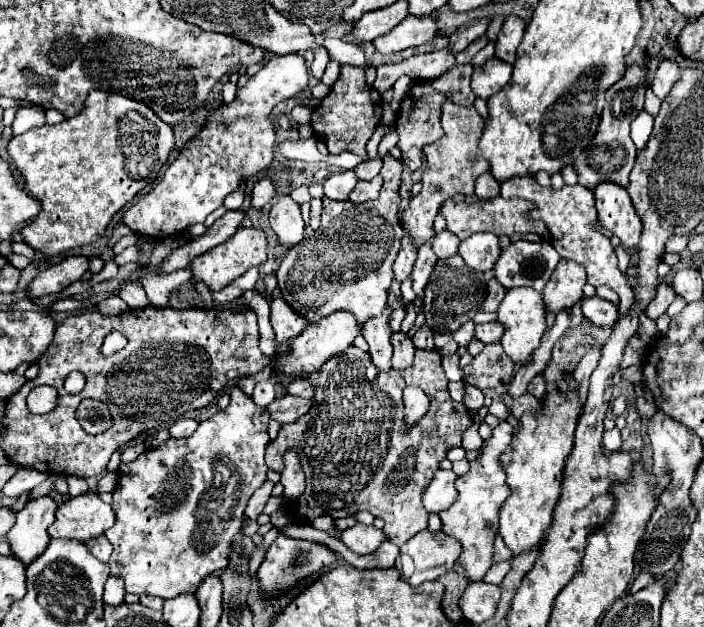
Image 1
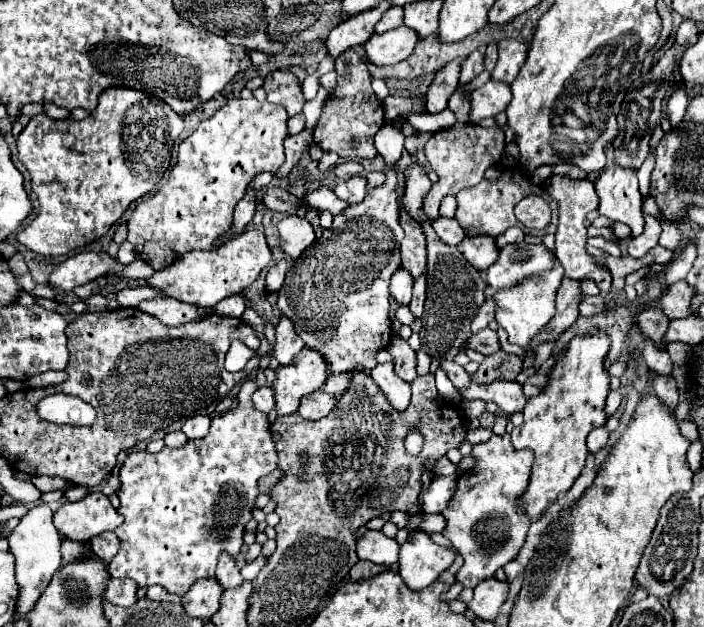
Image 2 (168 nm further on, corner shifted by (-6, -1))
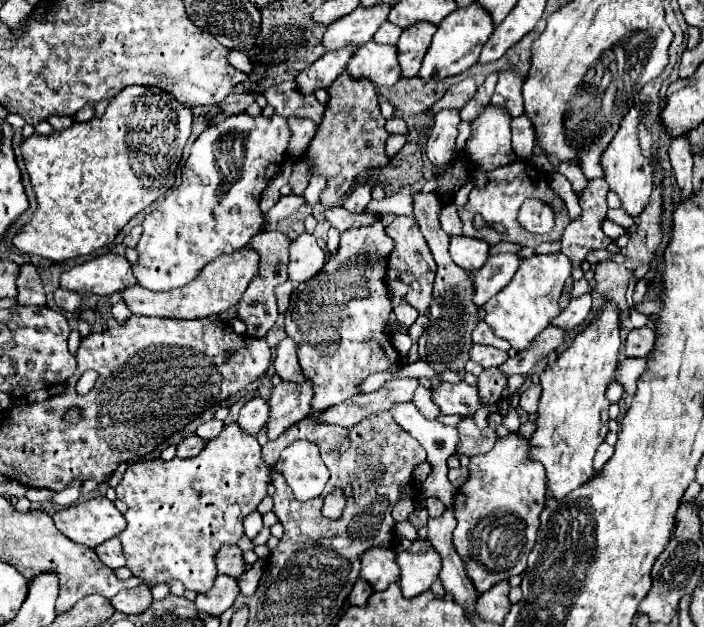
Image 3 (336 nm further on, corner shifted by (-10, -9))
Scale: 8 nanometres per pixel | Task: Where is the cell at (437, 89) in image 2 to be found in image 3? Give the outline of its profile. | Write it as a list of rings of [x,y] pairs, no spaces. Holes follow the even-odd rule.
[[[440,110],[434,116],[430,136],[426,142],[426,156],[436,170],[442,170],[452,158],[456,158],[456,136],[458,136],[460,116],[456,110]]]

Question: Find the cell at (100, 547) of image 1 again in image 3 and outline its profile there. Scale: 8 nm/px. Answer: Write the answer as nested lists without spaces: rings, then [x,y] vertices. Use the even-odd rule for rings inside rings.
[[[112,538],[112,540],[106,540],[104,544],[100,544],[96,548],[96,554],[98,558],[110,566],[112,570],[120,568],[120,566],[126,566],[126,560],[124,560],[124,554],[122,554],[122,546],[120,546],[120,540],[118,538]]]

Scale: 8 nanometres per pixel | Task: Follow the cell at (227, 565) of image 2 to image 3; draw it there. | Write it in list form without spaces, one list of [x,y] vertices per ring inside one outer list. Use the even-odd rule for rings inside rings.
[[[222,546],[216,552],[216,566],[218,566],[218,574],[230,574],[234,578],[240,578],[244,572],[242,550],[238,546]]]

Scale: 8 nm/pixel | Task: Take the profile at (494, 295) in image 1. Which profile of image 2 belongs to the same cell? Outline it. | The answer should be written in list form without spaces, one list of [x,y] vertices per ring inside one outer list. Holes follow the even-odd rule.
[[[486,298],[486,302],[480,306],[476,318],[472,320],[472,334],[478,334],[482,328],[486,328],[494,320],[494,310],[496,310],[494,306],[496,306],[494,298]]]

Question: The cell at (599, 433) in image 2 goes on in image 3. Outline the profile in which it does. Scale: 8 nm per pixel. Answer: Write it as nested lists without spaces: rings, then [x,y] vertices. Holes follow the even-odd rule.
[[[606,442],[598,448],[598,452],[596,452],[596,458],[594,458],[594,468],[596,470],[602,470],[602,466],[610,460],[610,456],[614,454],[614,448],[612,446],[608,446]]]

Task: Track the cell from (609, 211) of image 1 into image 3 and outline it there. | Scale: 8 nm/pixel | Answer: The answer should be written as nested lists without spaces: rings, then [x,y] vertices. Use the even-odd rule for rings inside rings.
[[[636,102],[632,106],[632,110],[628,110],[628,114],[624,116],[624,120],[620,122],[620,130],[616,132],[614,140],[608,144],[608,148],[604,150],[602,158],[600,158],[600,166],[604,170],[604,180],[608,182],[610,190],[616,192],[622,200],[622,208],[634,218],[638,216],[644,206],[650,200],[650,192],[652,192],[652,162],[642,158],[640,154],[640,140],[638,140],[638,124],[640,124],[640,102]]]

